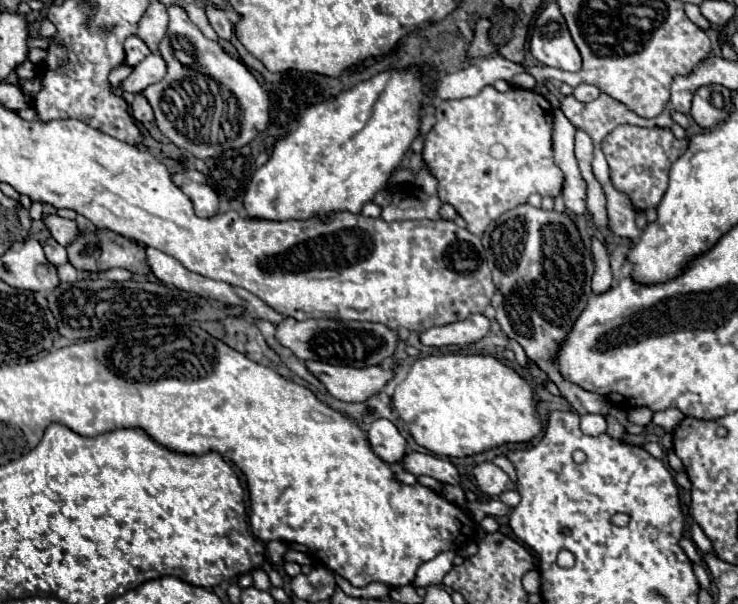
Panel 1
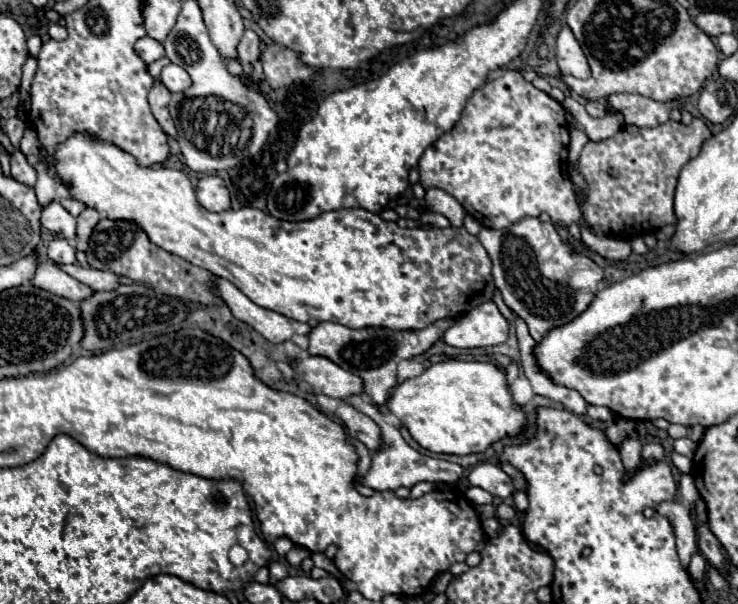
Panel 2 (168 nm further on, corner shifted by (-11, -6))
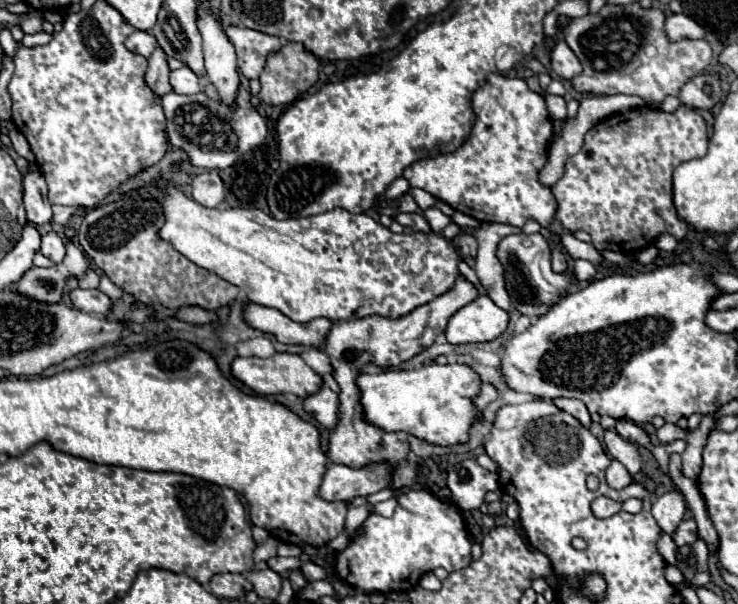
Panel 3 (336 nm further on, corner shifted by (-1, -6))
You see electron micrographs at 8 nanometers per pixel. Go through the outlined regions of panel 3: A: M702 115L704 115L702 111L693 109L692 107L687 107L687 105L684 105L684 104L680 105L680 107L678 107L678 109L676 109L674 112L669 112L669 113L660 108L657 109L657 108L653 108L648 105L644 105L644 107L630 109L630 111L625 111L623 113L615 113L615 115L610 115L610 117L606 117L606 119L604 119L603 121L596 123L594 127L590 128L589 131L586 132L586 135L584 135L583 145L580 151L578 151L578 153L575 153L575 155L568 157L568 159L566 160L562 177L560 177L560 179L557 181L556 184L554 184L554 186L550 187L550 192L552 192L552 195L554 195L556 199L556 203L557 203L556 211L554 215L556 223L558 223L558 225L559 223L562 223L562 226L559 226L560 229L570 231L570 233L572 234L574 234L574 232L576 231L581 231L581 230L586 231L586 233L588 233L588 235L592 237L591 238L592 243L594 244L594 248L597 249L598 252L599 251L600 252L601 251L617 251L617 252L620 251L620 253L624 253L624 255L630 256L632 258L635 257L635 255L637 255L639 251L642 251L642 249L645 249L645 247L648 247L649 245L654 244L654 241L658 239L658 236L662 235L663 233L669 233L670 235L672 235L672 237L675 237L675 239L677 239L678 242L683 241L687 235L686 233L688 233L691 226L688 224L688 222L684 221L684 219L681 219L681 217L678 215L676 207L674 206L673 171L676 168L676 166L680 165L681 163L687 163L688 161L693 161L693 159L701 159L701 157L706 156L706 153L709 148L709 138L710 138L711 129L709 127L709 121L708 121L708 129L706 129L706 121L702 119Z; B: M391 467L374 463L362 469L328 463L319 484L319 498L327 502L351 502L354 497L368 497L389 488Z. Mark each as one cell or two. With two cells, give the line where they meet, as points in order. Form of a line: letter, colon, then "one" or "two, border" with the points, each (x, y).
A: one
B: one

